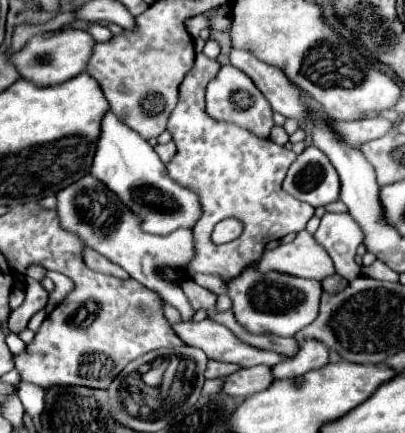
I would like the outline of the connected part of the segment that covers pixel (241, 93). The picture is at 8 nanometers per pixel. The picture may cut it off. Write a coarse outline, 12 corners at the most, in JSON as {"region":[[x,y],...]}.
{"region":[[223,65],[207,115],[269,137],[273,111],[255,83]]}

